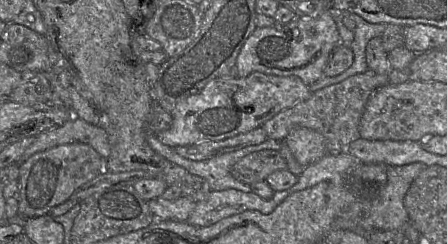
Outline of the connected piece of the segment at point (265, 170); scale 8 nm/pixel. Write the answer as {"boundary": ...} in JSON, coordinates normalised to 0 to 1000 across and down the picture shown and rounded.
{"boundary":[[[586,615],[530,660],[517,689],[517,713],[528,738],[566,758],[595,742],[606,709],[642,684],[642,664],[624,619]]]}

